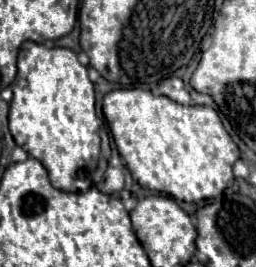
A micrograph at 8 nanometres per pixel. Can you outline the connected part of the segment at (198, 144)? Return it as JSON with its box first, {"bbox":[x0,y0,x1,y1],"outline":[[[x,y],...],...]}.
{"bbox":[104,89,240,202],"outline":[[[116,89],[116,91],[110,91],[108,95],[104,95],[104,117],[106,117],[106,123],[108,128],[112,131],[112,137],[114,137],[114,143],[116,143],[116,149],[120,153],[120,157],[124,159],[132,179],[140,185],[140,187],[146,187],[146,189],[152,189],[152,191],[160,191],[160,193],[168,193],[170,197],[174,197],[178,202],[200,202],[202,199],[214,199],[214,197],[220,197],[223,195],[226,187],[234,181],[234,175],[232,175],[232,167],[234,163],[238,161],[240,153],[238,153],[238,147],[236,143],[232,141],[232,137],[226,133],[224,125],[219,117],[217,110],[213,107],[205,105],[192,105],[190,96],[190,105],[180,105],[168,97],[161,95],[154,95],[152,91],[144,91],[144,89]]]}

